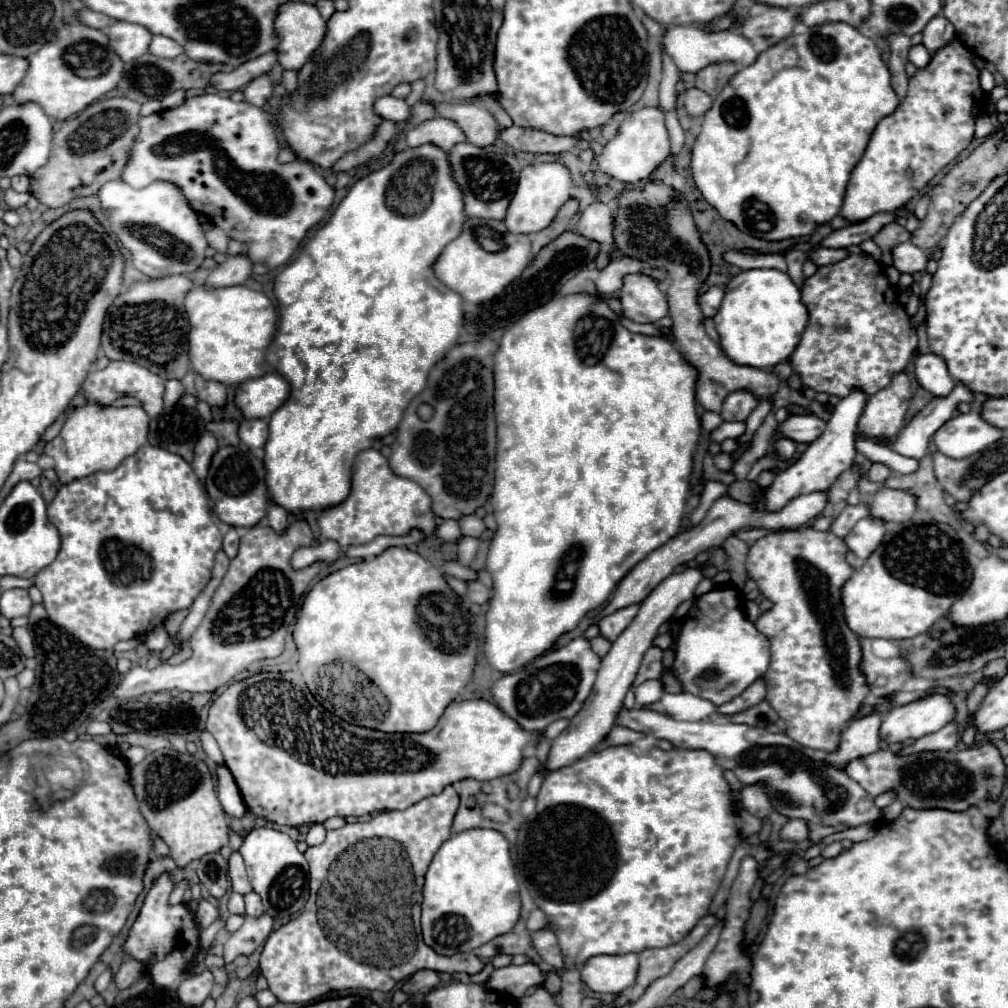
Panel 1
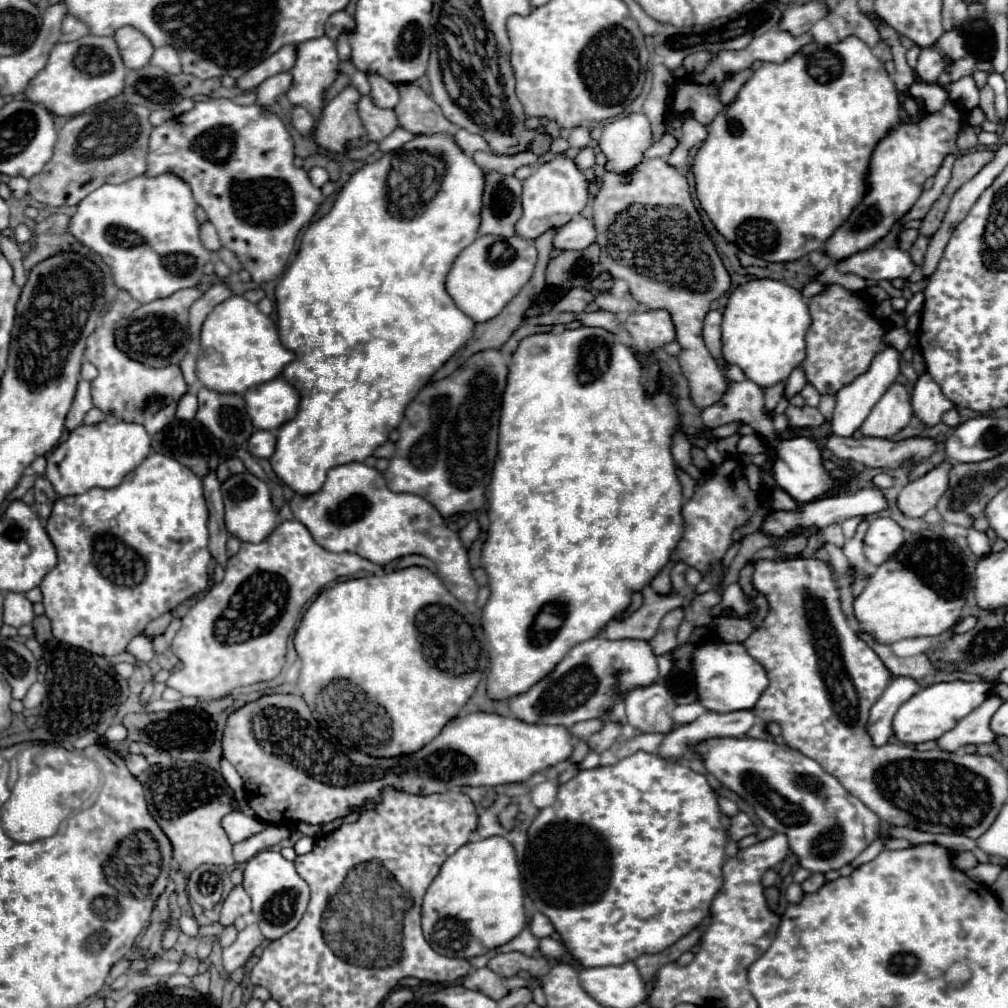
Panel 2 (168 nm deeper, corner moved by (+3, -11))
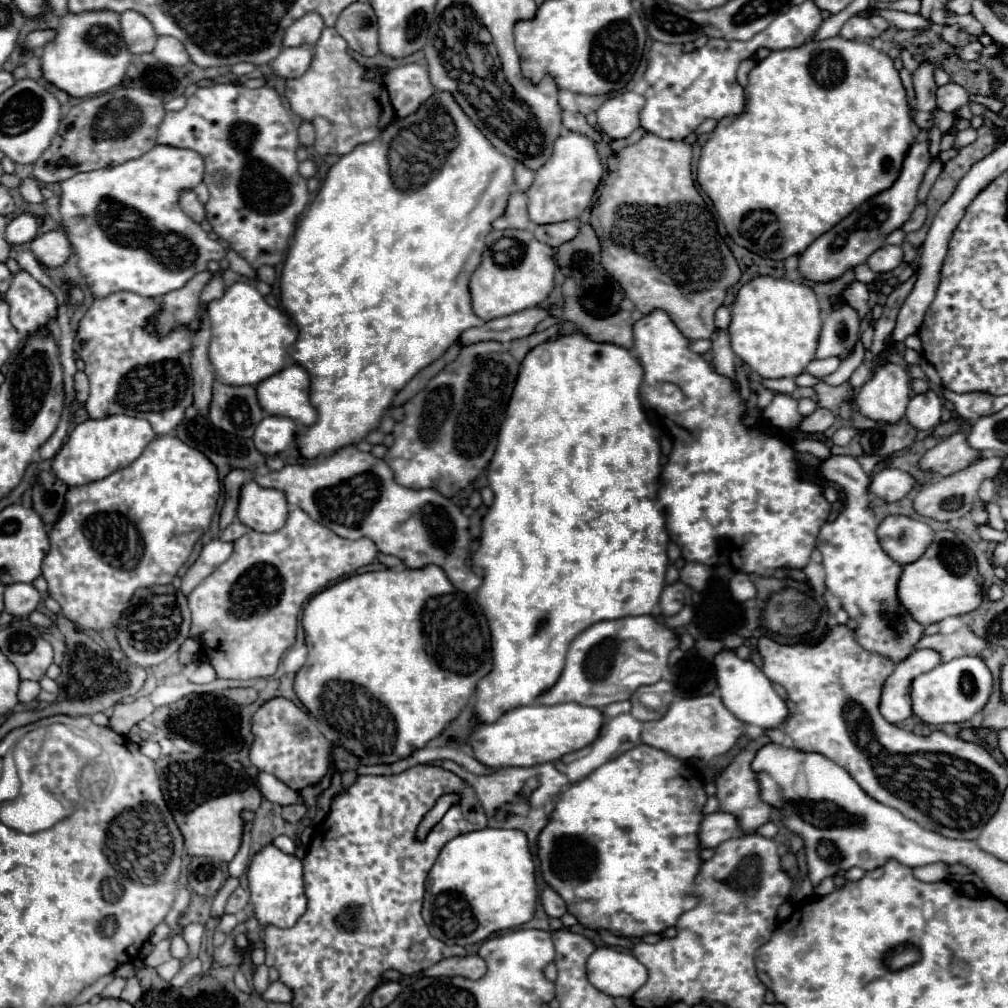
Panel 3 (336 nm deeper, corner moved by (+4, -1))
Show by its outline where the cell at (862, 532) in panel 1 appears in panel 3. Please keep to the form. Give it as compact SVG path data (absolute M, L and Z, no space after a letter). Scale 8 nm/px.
M889 515L879 525L879 541L881 547L899 563L909 565L927 551L929 543L933 541L935 531L917 519L903 517L903 515Z

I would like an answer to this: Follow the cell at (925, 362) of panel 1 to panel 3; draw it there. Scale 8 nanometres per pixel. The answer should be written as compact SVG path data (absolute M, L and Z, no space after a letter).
M927 391L923 395L913 395L911 397L911 401L907 405L905 417L907 417L907 421L915 429L929 431L935 425L939 425L939 421L941 421L941 409L943 409L943 403L937 397L937 393Z

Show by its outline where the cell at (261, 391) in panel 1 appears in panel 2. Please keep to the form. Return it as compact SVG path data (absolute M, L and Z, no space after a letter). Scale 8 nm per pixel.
M282 377L248 389L242 397L246 397L246 413L250 413L254 427L266 431L278 429L282 423L290 421L300 401L298 391Z

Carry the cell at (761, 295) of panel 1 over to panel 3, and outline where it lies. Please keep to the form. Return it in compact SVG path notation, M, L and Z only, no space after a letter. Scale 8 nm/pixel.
M757 277L745 283L731 309L729 339L733 353L761 377L797 377L815 359L821 333L821 307L811 287L785 279Z

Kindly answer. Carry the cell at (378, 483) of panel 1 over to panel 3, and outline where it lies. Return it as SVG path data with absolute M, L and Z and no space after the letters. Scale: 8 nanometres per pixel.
M343 447L335 451L335 455L331 457L307 461L301 465L285 465L281 471L269 471L267 475L253 475L251 479L261 487L285 491L287 501L291 505L301 507L311 519L329 527L331 531L335 531L345 539L369 537L381 553L399 557L411 569L423 569L425 565L435 563L447 573L449 581L455 583L455 587L463 593L471 593L477 589L477 585L481 585L481 577L475 575L465 565L465 559L469 557L471 535L469 535L469 519L461 513L461 509L451 499L441 495L437 489L413 491L397 485L391 467L383 459L373 457L371 453L357 451L357 447Z

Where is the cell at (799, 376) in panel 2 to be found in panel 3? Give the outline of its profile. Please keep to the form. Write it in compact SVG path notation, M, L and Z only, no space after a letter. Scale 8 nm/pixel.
M843 299L837 309L829 309L823 317L823 331L819 337L817 359L841 357L847 359L853 355L859 341L861 319L857 311Z

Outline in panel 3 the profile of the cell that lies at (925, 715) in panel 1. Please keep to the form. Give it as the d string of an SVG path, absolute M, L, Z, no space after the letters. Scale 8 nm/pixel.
M957 657L937 665L913 681L913 713L925 723L965 723L977 715L993 695L993 675L981 657Z

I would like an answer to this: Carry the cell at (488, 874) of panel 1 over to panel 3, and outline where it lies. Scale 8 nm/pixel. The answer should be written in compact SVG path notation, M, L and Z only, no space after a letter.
M481 829L453 837L435 861L429 877L425 881L423 899L423 919L429 933L441 939L445 945L473 945L485 941L491 933L513 929L527 923L537 907L537 883L535 883L535 863L529 849L527 835L519 829Z

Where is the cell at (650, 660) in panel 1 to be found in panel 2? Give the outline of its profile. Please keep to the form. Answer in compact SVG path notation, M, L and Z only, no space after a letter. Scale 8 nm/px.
M674 609L674 611L664 615L664 619L660 621L658 633L648 641L650 647L654 649L654 655L660 657L660 655L666 655L666 653L670 653L672 649L678 647L676 629L682 623L682 619L684 619L684 611L682 609Z

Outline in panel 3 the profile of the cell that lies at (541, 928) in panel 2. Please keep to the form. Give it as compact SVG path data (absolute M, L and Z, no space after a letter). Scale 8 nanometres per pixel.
M547 887L547 889L541 893L541 901L543 901L545 913L547 913L549 917L563 917L563 915L567 913L565 901L563 901L551 887Z

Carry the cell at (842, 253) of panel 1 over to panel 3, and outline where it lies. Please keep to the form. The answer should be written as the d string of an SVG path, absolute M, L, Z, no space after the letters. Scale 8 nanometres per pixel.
M883 245L881 249L877 249L869 259L867 259L867 267L875 273L885 273L885 271L893 271L895 267L899 267L903 263L903 249L895 247L895 245Z

